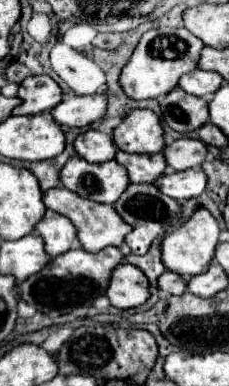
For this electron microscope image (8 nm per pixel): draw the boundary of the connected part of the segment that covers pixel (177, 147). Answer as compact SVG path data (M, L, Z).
M182 137L164 147L164 157L174 171L186 171L192 167L200 167L206 159L208 147L200 139Z

